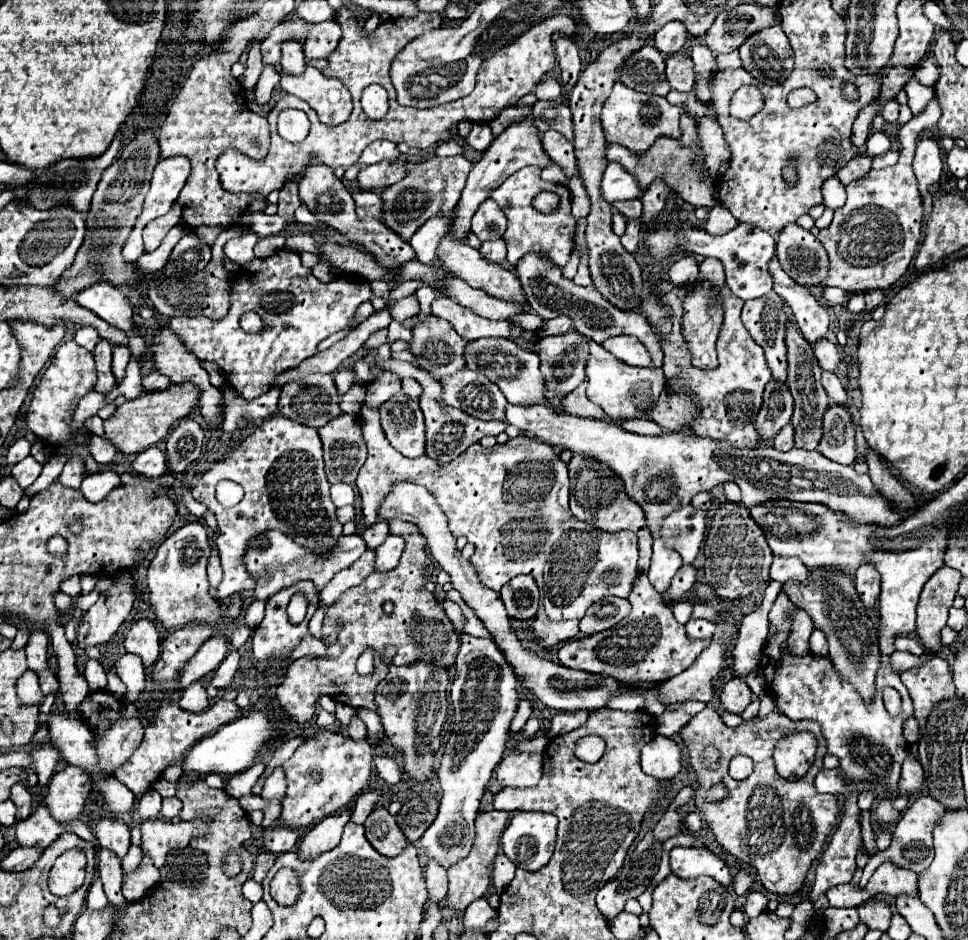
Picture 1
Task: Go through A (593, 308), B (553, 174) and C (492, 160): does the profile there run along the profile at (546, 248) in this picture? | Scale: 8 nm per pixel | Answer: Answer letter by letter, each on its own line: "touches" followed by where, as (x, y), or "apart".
A: touches (539, 255)
B: touches (550, 181)
C: touches (514, 173)

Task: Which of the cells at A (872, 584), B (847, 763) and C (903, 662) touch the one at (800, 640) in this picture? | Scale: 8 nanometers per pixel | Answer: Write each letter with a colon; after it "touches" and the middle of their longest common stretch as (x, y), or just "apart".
A: apart
B: touches (789, 636)
C: apart

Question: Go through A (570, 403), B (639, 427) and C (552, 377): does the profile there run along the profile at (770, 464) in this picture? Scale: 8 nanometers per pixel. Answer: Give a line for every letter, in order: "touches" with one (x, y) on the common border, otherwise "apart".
A: touches (582, 417)
B: touches (637, 433)
C: touches (553, 410)

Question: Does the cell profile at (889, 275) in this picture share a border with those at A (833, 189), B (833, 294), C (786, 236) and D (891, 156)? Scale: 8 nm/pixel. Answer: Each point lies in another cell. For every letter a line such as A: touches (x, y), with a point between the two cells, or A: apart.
A: touches (845, 198)
B: touches (839, 287)
C: touches (827, 255)
D: touches (889, 165)

